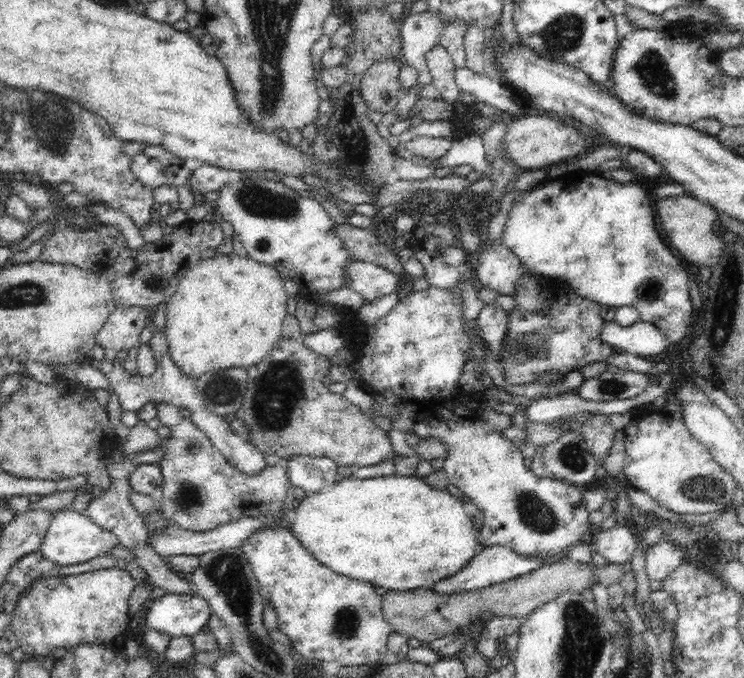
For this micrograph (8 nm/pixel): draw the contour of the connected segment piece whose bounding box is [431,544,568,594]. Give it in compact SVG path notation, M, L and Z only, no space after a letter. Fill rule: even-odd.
M499 544L490 545L480 549L465 565L458 574L450 576L450 578L444 578L438 582L432 584L432 592L438 594L454 594L454 592L472 592L472 590L482 590L486 586L492 586L492 584L498 584L506 580L512 580L523 576L524 574L530 574L538 568L542 568L542 565L549 565L557 563L566 554L556 554L556 556L546 556L546 558L524 558L519 554L516 554L513 550L510 550L507 546L500 546Z

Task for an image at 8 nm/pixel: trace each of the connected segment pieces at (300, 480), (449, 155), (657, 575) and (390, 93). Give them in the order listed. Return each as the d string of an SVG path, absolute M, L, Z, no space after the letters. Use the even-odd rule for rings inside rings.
M296 455L286 460L289 483L302 488L307 494L334 484L338 480L338 467L328 457Z
M464 133L463 136L453 140L452 148L442 158L436 158L436 168L470 164L474 172L478 172L480 178L486 180L486 178L491 178L492 169L490 162L486 161L484 156L486 156L486 152L484 151L482 137L472 135L472 133Z
M665 539L651 547L645 547L644 551L646 572L650 580L662 582L668 579L683 563L683 550Z
M384 58L374 62L362 76L360 97L370 111L384 115L394 110L400 99L400 65L396 65L393 60L394 58Z

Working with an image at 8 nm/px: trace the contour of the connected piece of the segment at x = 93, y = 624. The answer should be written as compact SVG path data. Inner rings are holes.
M110 568L85 574L40 577L20 594L12 612L11 629L27 658L51 657L56 648L74 648L78 644L104 645L123 652L129 635L129 600L136 588L134 577L126 570Z

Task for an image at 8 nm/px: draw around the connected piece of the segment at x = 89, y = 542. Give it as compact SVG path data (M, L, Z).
M66 508L52 516L50 526L38 551L46 560L60 566L68 566L88 562L97 556L105 556L116 545L120 545L119 538L113 532L94 524L88 515L78 514L72 508Z

